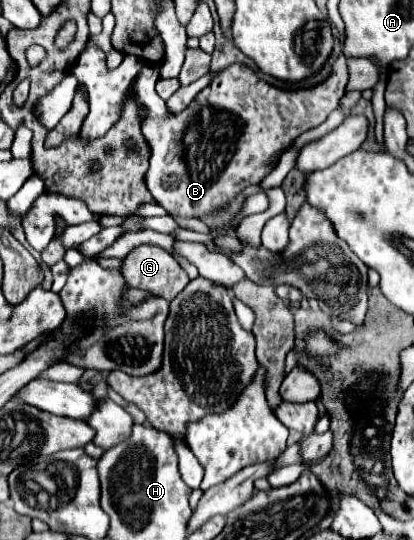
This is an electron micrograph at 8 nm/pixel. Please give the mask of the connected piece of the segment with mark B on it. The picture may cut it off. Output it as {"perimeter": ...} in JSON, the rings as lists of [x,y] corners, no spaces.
{"perimeter":[[[339,54],[331,74],[311,86],[311,88],[277,88],[265,82],[253,68],[245,64],[231,64],[229,68],[221,70],[207,88],[203,88],[195,100],[181,112],[169,112],[167,102],[157,94],[155,84],[159,80],[159,66],[145,64],[137,76],[137,98],[145,106],[145,120],[143,120],[143,136],[151,146],[151,160],[147,172],[147,184],[153,198],[171,214],[179,218],[207,218],[219,214],[227,202],[231,202],[241,190],[251,184],[259,184],[271,168],[267,162],[281,152],[289,142],[293,142],[299,134],[319,126],[327,120],[327,116],[339,106],[339,98],[345,94],[347,84],[347,64],[345,54]]]}

